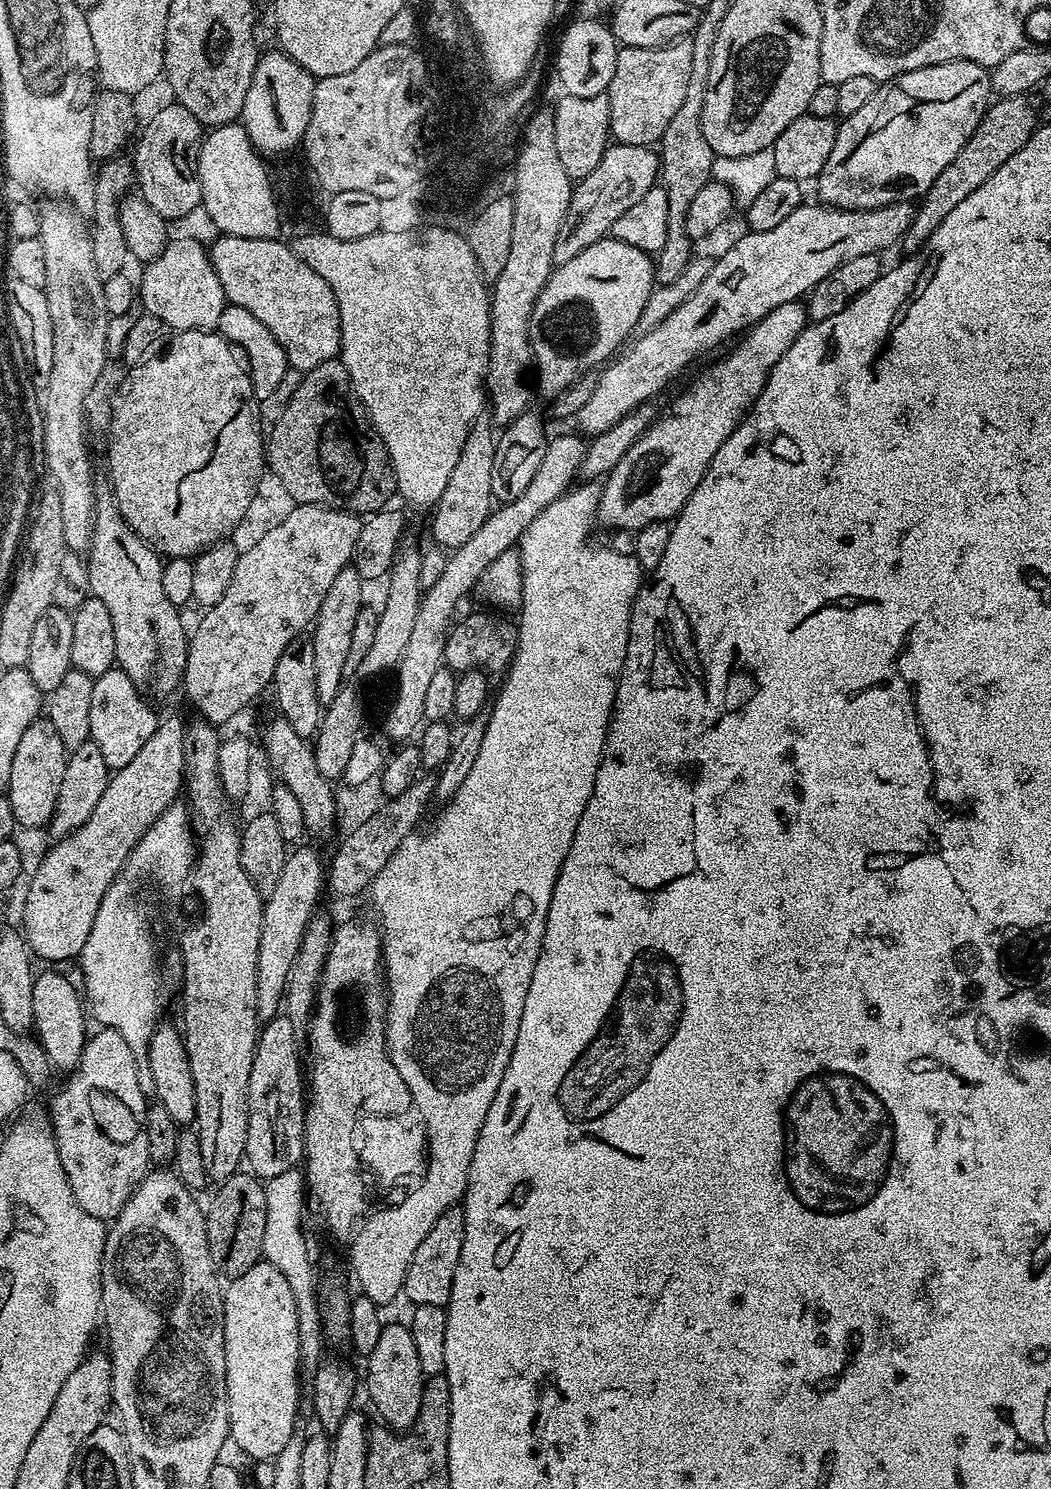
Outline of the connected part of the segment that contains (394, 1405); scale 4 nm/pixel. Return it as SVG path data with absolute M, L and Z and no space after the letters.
M385 1323L379 1335L379 1341L372 1353L366 1358L368 1364L368 1396L376 1407L376 1412L381 1416L383 1423L393 1430L408 1430L415 1424L424 1393L425 1374L422 1365L418 1362L418 1349L414 1347L414 1338L410 1334L407 1323Z

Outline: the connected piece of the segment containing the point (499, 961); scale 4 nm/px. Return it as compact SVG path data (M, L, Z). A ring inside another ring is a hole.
M596 482L584 483L588 484L582 485L581 488L573 487L546 506L544 512L536 518L532 531L523 537L524 549L521 547L518 553L521 570L524 572L524 597L522 607L518 612L520 620L518 619L516 655L513 656L512 663L503 677L505 680L500 693L497 696L495 693L494 703L488 712L486 734L482 738L482 746L478 749L478 759L474 761L474 767L471 768L470 774L466 774L466 782L462 782L462 786L452 795L452 799L441 807L444 809L432 821L429 819L423 827L411 832L405 838L402 846L394 850L390 862L382 866L382 870L373 878L370 885L372 904L376 907L377 914L380 915L378 924L382 929L382 971L386 977L388 994L388 1014L384 1033L387 1040L392 1040L392 1057L398 1058L398 1070L407 1078L411 1092L421 1103L421 1108L424 1109L424 1114L429 1119L429 1129L432 1134L428 1143L428 1168L425 1176L419 1179L409 1197L401 1205L394 1205L389 1211L370 1216L360 1238L350 1243L352 1272L356 1275L357 1282L360 1283L359 1291L369 1296L379 1306L385 1306L396 1295L399 1297L403 1293L406 1270L410 1266L410 1258L414 1258L414 1250L418 1250L422 1238L430 1234L430 1226L438 1222L438 1217L447 1208L459 1205L464 1199L464 1192L468 1188L470 1162L474 1158L482 1122L486 1122L490 1102L494 1102L494 1094L498 1094L498 1086L502 1086L502 1074L506 1074L506 1066L510 1062L514 1042L518 1038L518 1026L522 1022L522 1006L526 1006L530 978L534 978L534 966L542 950L550 898L554 894L554 882L558 882L562 862L566 862L566 854L578 830L578 818L582 818L582 810L586 810L586 802L590 802L590 794L594 790L596 775L604 757L608 724L612 721L612 708L616 705L616 682L620 678L620 671L626 658L628 623L632 620L632 604L636 601L636 595L640 593L642 587L642 579L640 580L642 569L635 555L627 551L626 553L615 552L612 548L595 548L594 545L588 544L588 535L591 534L592 524L594 525L596 520L596 502L601 485Z

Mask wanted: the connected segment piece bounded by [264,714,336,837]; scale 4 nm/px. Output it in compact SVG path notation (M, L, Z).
M273 716L273 720L264 728L264 752L280 775L279 783L288 788L290 794L294 794L294 798L298 798L302 805L302 818L307 835L324 836L336 824L336 792L328 777L320 772L312 753L313 745L305 737L298 735L294 726L290 726L290 722L286 722L284 716Z

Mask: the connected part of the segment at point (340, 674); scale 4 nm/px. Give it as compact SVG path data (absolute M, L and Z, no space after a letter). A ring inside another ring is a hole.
M350 564L347 565L335 576L313 623L314 634L310 639L314 646L315 684L318 686L321 705L327 706L334 700L334 696L344 681L346 655L350 650L350 636L353 633L354 620L364 602L362 587L364 587L364 582L357 574L356 568Z

